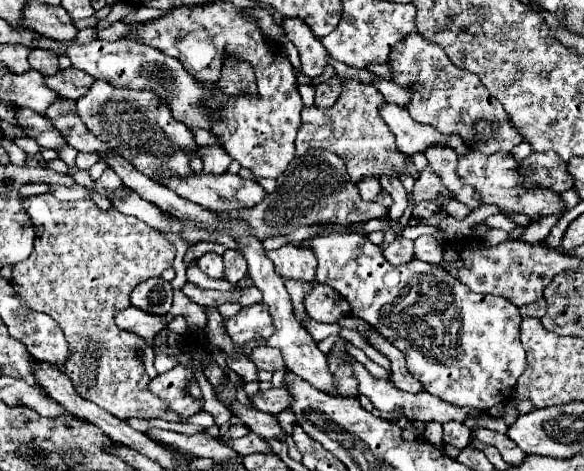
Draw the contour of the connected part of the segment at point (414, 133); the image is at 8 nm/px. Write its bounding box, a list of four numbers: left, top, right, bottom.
[379,103,471,155]

